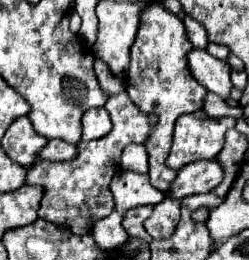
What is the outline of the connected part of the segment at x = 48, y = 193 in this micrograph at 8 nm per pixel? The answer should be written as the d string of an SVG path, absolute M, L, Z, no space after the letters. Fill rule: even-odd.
M123 91L121 95L110 97L105 109L111 113L113 129L101 139L95 141L81 141L77 145L79 153L71 161L37 161L29 173L25 183L45 187L45 197L41 199L39 217L51 221L55 225L65 225L73 235L87 235L97 219L103 219L113 211L113 195L109 183L119 169L119 157L125 145L129 143L143 143L153 129L155 119L143 115L129 95Z

